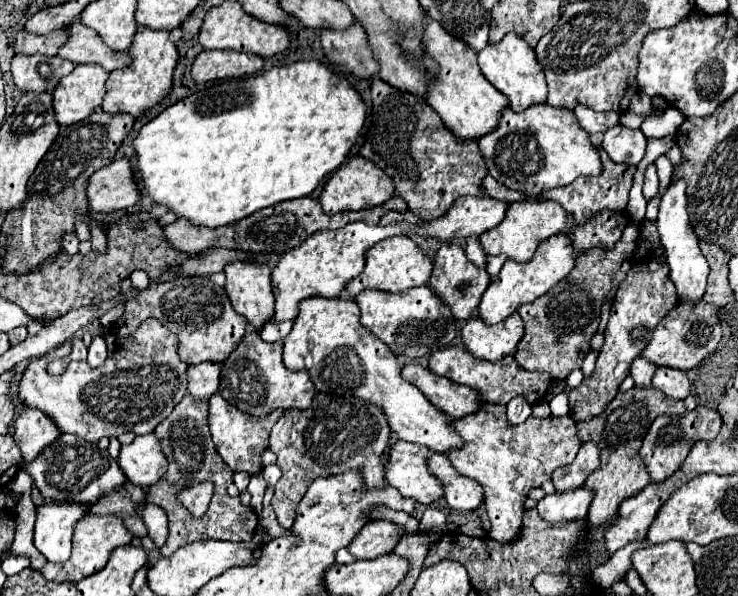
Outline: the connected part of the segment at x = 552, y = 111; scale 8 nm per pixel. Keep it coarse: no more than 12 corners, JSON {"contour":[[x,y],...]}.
{"contour":[[507,106],[477,144],[519,192],[601,172],[575,114]]}

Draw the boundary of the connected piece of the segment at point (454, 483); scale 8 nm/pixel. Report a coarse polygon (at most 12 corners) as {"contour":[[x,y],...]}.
{"contour":[[433,454],[427,470],[437,476],[455,510],[477,510],[483,488],[461,476],[445,454]]}

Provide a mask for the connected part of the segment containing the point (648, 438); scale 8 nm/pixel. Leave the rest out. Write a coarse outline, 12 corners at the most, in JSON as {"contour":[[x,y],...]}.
{"contour":[[717,410],[659,416],[639,450],[653,484],[721,430]]}

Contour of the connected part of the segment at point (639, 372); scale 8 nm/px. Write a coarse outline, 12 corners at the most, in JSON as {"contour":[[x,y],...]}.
{"contour":[[635,358],[631,378],[637,388],[647,388],[655,374],[655,364]]}

